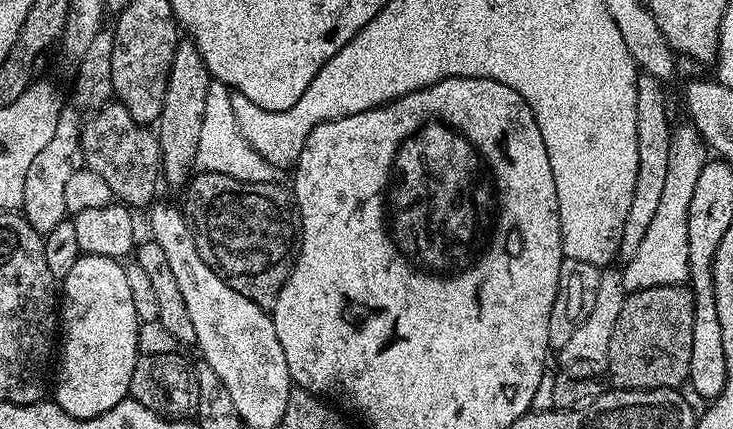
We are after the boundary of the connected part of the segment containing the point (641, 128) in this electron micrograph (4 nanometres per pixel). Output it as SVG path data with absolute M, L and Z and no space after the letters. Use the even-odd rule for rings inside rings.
M640 72L636 78L636 97L638 98L638 182L634 182L634 198L630 198L630 210L626 210L626 222L622 226L622 242L618 249L621 261L634 258L650 221L662 202L662 190L666 190L666 166L670 162L670 150L674 129L668 125L668 100L664 97L665 85L650 74Z

